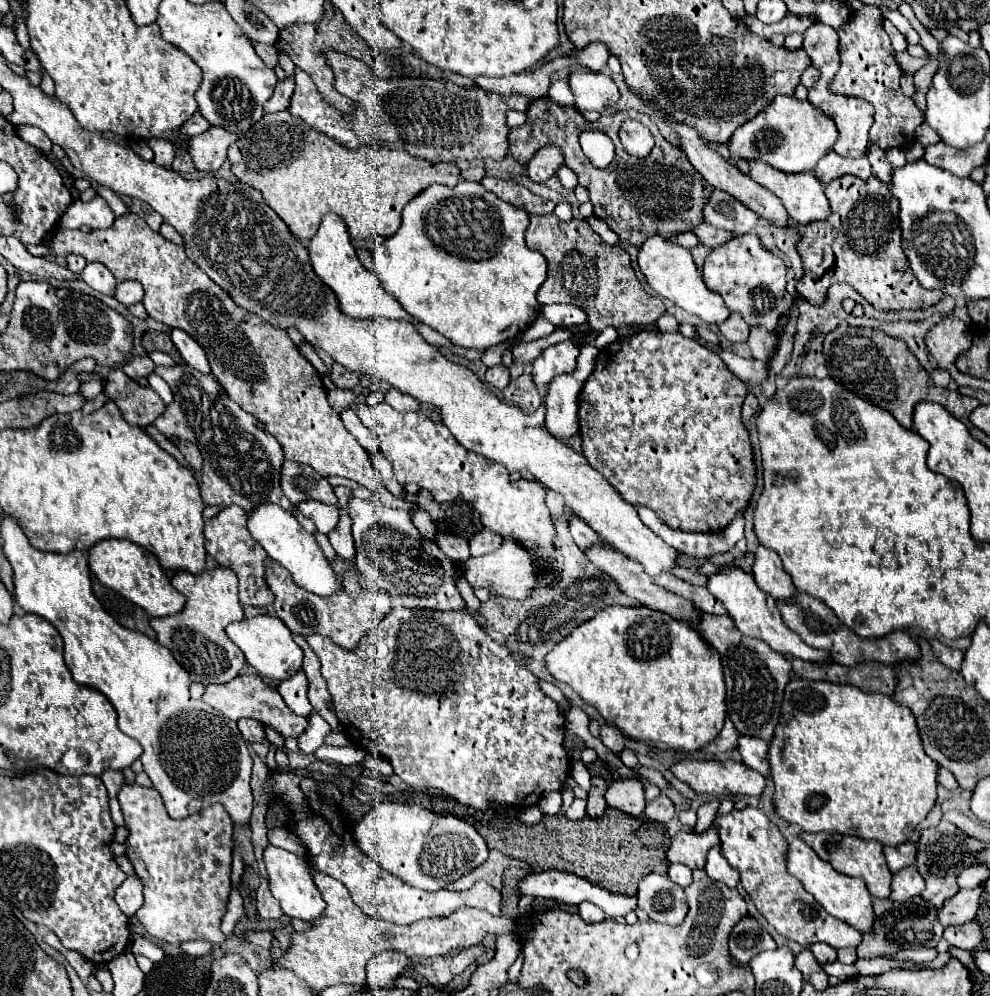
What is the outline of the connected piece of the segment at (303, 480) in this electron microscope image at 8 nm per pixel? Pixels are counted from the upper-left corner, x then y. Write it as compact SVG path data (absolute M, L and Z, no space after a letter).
M284 460L280 474L282 474L280 478L282 492L292 504L300 504L302 500L318 500L338 506L332 486L314 468L294 460Z

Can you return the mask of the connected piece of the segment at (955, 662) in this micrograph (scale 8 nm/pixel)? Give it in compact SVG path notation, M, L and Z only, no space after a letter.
M936 638L930 640L930 646L932 646L934 654L938 654L938 658L944 662L944 666L950 666L950 670L960 670L960 664L962 664L962 658L964 658L964 654L960 650L944 646Z

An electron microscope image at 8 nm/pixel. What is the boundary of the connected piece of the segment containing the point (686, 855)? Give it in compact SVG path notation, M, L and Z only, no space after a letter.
M712 822L712 826L702 832L702 834L692 834L692 832L680 832L672 838L672 844L668 848L668 860L670 862L678 862L684 864L692 870L702 870L706 866L706 854L712 846L716 846L718 840L718 832L716 826Z

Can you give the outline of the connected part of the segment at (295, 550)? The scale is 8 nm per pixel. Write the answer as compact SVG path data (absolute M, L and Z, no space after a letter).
M268 502L268 504L260 504L260 506L252 508L246 516L248 516L246 526L248 526L250 534L254 536L254 540L260 542L260 546L266 550L266 554L270 558L280 562L290 572L296 586L300 586L308 592L314 592L318 596L330 596L340 588L338 578L332 572L326 556L318 548L314 536L310 532L306 532L290 512Z

